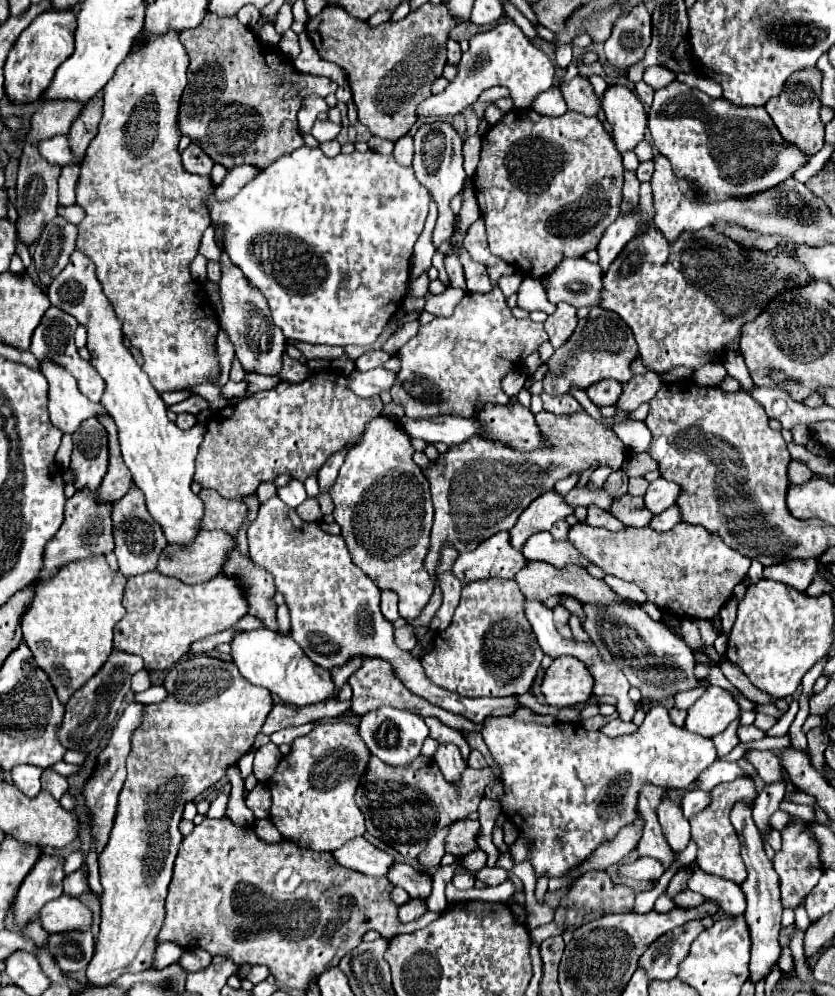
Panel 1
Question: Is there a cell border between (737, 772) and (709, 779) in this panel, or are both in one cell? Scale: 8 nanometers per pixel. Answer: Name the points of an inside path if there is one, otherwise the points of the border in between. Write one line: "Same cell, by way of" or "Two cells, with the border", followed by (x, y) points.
Same cell, by way of (723, 773)

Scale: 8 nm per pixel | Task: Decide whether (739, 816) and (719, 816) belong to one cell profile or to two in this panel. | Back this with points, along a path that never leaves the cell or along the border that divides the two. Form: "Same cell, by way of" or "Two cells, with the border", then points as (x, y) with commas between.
Two cells, with the border (741, 885), (746, 881), (747, 870), (741, 856), (741, 842), (738, 833), (730, 822), (730, 810), (740, 800), (745, 800), (752, 804)

